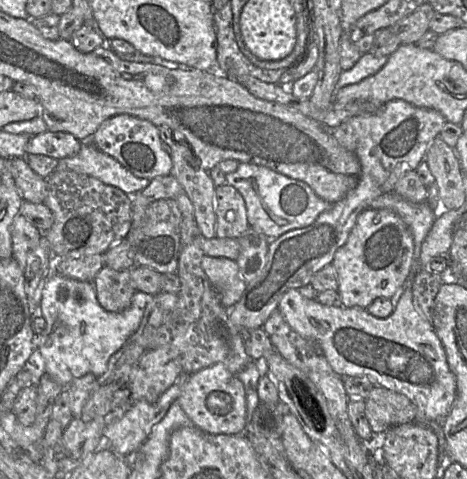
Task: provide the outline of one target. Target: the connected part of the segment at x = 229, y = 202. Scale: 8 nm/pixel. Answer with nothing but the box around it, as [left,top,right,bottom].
[215,185,250,239]

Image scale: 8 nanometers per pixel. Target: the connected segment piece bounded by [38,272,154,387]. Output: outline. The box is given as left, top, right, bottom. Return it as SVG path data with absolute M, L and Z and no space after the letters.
M54 272L46 281L38 309L46 321L44 331L38 336L45 373L64 387L88 373L96 377L102 375L112 355L138 330L145 307L153 298L149 293L136 291L128 308L110 312L98 302L94 282L79 281Z

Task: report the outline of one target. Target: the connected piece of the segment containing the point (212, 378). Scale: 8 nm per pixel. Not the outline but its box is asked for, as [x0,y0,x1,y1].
[176,364,246,435]

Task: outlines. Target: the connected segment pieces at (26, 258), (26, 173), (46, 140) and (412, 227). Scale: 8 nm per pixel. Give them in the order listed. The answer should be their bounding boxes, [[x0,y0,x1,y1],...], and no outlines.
[[11,214,41,272],[10,157,48,204],[26,131,82,160],[369,192,435,262]]

